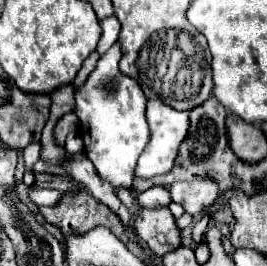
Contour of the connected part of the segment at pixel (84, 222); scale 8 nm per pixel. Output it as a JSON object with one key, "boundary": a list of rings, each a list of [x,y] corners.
{"boundary":[[[80,192],[78,196],[64,196],[56,206],[46,206],[38,210],[40,216],[58,226],[64,236],[72,234],[84,234],[90,228],[106,226],[110,228],[122,242],[128,242],[126,230],[120,222],[120,218],[106,206],[100,204],[96,198],[92,198],[88,192]]]}

